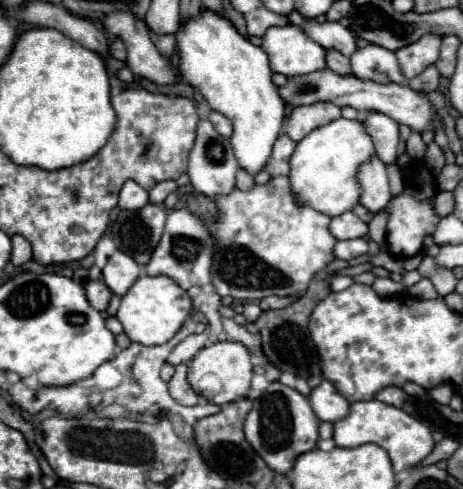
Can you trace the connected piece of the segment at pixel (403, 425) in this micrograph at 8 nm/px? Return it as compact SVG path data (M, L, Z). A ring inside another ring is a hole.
M377 399L351 403L347 417L333 423L333 441L337 447L359 447L365 443L375 443L375 445L383 447L391 457L395 473L403 471L405 467L415 467L435 447L431 431L421 421L417 421L415 417L407 415L405 411L385 405Z

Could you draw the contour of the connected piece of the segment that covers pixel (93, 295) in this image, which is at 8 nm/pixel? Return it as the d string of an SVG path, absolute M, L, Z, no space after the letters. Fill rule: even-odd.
M99 279L99 281L85 281L85 295L87 295L87 301L95 307L95 309L99 309L99 311L103 311L105 307L107 307L107 303L109 303L109 299L111 299L111 291L109 291L109 287Z

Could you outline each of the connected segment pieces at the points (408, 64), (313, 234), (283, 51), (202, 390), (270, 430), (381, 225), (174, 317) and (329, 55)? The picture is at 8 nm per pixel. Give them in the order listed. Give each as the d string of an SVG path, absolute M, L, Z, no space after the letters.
M425 35L417 43L411 43L411 47L403 47L403 49L395 51L403 77L413 79L419 73L423 73L423 69L427 65L435 63L439 57L439 45L441 45L441 37Z
M275 177L265 185L253 185L249 191L233 189L227 195L185 195L185 209L201 219L213 237L213 269L211 283L217 295L233 297L239 301L261 301L269 295L303 295L309 287L309 281L317 271L333 261L333 247L337 239L329 233L331 217L311 211L309 207L295 205L289 189L287 177Z
M269 27L263 37L261 49L269 57L271 71L285 77L307 75L325 67L325 49L313 43L305 35L305 31L299 31L299 27Z
M213 343L201 351L187 363L187 381L193 387L193 391L201 397L205 397L209 403L225 405L235 399L245 397L251 377L253 377L253 365L251 365L251 353L241 343Z
M273 381L269 383L267 391L253 401L253 409L245 421L245 435L251 447L263 457L263 461L279 473L289 473L295 459L301 453L315 449L317 443L317 417L311 411L307 397L299 391Z
M385 213L373 215L373 219L369 223L369 237L379 245L385 243Z
M159 275L159 277L139 277L133 283L133 287L121 297L117 319L121 321L123 331L131 341L141 345L161 345L167 343L179 331L189 313L191 313L189 295L171 279Z
M327 49L325 51L325 59L327 59L327 67L331 71L339 71L343 75L343 71L351 71L349 67L349 57L345 57L341 51L337 49Z

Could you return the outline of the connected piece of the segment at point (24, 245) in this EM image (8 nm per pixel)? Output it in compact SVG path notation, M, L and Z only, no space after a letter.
M13 235L11 243L13 243L13 251L11 251L13 265L23 265L25 261L31 259L31 245L27 243L27 239L23 239L21 235Z

